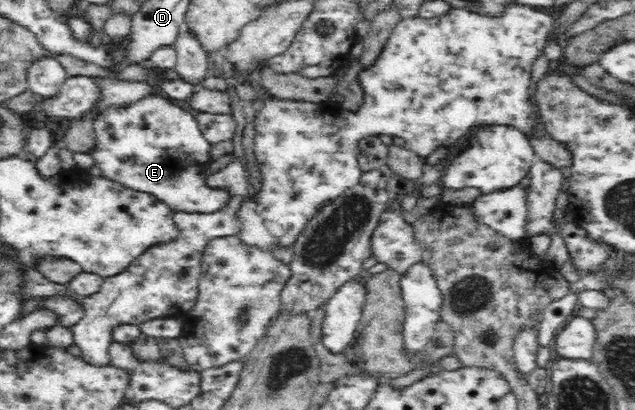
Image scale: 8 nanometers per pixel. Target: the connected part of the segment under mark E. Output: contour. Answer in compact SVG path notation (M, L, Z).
M163 95L151 96L148 99L141 100L140 103L133 104L132 107L125 108L124 111L111 111L107 113L107 117L103 120L97 121L94 125L95 132L97 133L97 147L95 147L95 153L92 157L97 162L97 166L102 170L103 176L110 181L119 183L123 187L128 189L133 189L139 193L147 193L160 201L167 204L174 212L177 209L189 210L189 213L217 213L228 208L229 205L233 205L236 201L237 195L233 194L233 191L227 189L209 189L204 183L204 174L202 171L206 169L211 162L210 148L212 144L205 139L204 134L201 132L201 127L199 122L197 122L197 117L193 117L189 111L177 107L171 103L171 99L163 99Z

